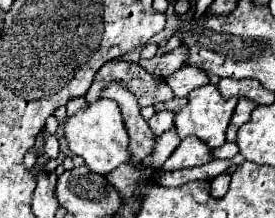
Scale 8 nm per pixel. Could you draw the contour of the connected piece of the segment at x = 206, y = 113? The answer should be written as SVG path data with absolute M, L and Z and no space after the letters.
M214 83L194 89L188 103L174 111L174 129L180 139L196 135L212 149L226 143L226 127L238 99L224 99Z

